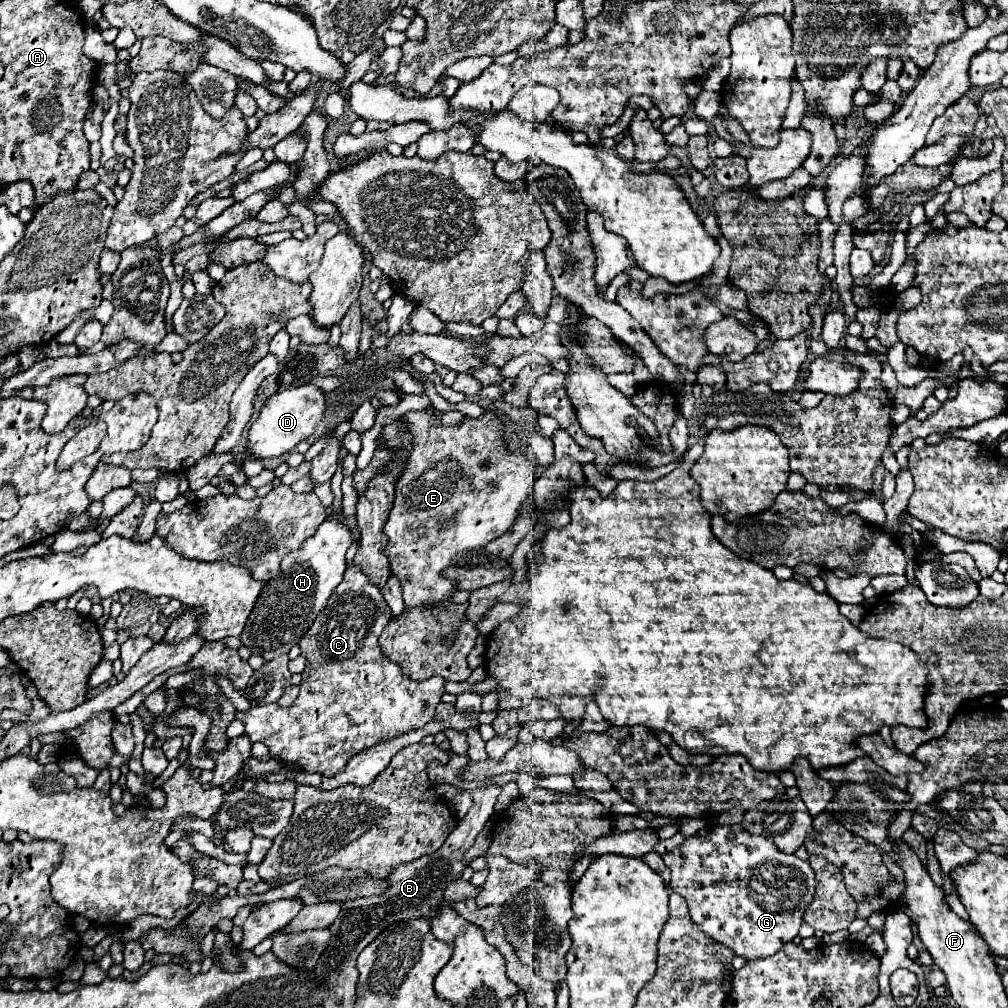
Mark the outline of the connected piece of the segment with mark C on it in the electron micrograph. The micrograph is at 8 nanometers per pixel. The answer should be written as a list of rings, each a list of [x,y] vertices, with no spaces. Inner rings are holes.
[[[349,565],[345,569],[343,581],[335,587],[325,609],[317,615],[315,623],[299,641],[301,655],[307,659],[303,681],[299,685],[299,697],[289,707],[269,703],[265,707],[251,707],[249,711],[237,713],[237,719],[245,723],[247,737],[253,743],[265,743],[271,755],[281,761],[293,763],[309,773],[333,777],[347,765],[347,761],[353,755],[381,741],[393,739],[401,733],[425,725],[433,717],[435,707],[439,705],[441,695],[445,693],[445,681],[441,677],[431,677],[421,683],[413,681],[409,677],[403,677],[397,663],[383,657],[379,647],[379,635],[383,627],[389,623],[389,619],[391,609],[383,599],[381,589],[367,581],[367,575],[361,571],[361,567]]]

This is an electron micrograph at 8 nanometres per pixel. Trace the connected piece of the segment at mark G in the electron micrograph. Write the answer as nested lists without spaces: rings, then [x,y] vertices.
[[[741,825],[703,827],[695,835],[687,837],[683,845],[665,853],[663,861],[671,871],[669,887],[673,893],[685,897],[693,923],[713,941],[729,947],[735,955],[745,959],[769,957],[785,943],[793,941],[803,923],[803,911],[811,903],[817,885],[815,873],[807,861],[797,855],[781,853],[769,837],[749,835]]]

